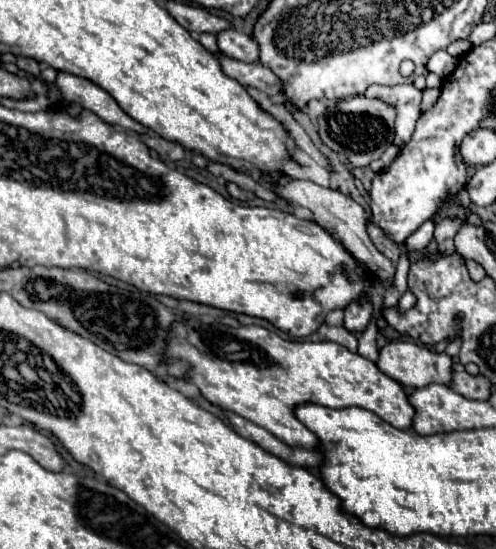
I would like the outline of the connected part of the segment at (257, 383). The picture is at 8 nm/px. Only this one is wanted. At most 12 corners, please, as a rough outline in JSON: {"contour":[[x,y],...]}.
{"contour":[[174,323],[166,373],[290,447],[298,405],[402,431],[402,385],[346,347]]}

